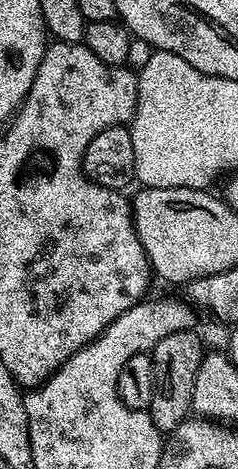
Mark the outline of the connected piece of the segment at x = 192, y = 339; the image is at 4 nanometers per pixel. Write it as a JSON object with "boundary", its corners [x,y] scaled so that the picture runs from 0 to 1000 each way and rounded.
{"boundary":[[[731,706],[731,714],[697,714],[697,723],[664,723],[664,731],[630,746],[647,783],[647,844],[622,861],[622,883],[672,921],[702,928],[794,896],[807,881],[807,844],[815,842],[815,808],[832,800],[832,774],[849,774],[866,738],[840,729],[824,706]]]}

